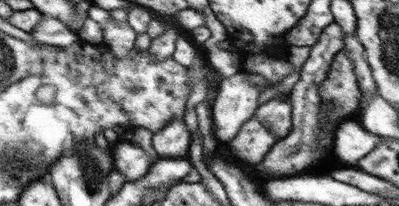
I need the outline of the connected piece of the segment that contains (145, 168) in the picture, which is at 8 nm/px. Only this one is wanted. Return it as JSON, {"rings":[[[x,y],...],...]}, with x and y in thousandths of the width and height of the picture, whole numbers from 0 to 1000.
{"rings":[[[298,680],[281,714],[288,830],[303,850],[308,883],[341,883],[376,830],[381,772],[366,752],[366,728],[308,680]]]}

